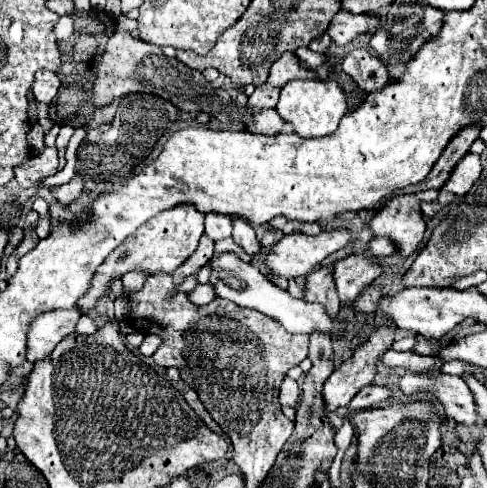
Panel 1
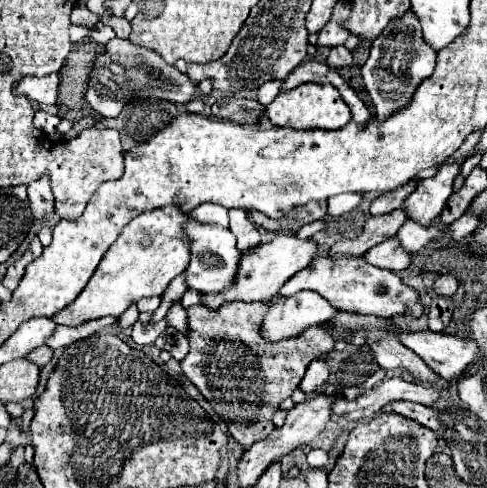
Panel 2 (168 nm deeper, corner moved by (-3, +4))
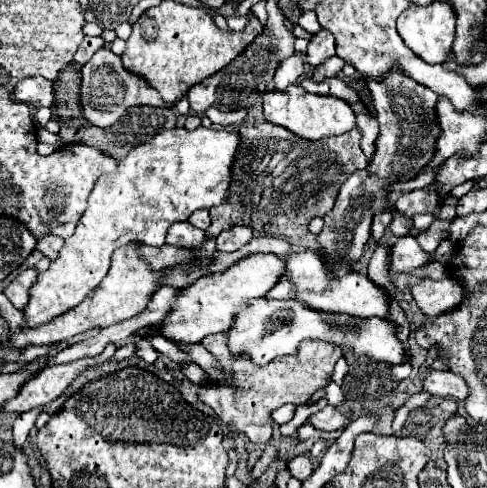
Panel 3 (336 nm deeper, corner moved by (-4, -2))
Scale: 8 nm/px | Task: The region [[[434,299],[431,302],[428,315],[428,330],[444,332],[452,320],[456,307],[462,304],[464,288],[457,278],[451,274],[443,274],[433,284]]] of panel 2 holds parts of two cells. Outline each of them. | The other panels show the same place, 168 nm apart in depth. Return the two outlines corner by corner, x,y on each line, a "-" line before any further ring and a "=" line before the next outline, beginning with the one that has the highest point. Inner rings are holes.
443,274
433,284
433,294
438,297
452,297
460,288
461,283
451,274
=
460,285
458,291
452,297
434,296
431,302
428,315
428,330
432,332
444,332
446,326
452,320
456,307
462,304
464,297
463,285

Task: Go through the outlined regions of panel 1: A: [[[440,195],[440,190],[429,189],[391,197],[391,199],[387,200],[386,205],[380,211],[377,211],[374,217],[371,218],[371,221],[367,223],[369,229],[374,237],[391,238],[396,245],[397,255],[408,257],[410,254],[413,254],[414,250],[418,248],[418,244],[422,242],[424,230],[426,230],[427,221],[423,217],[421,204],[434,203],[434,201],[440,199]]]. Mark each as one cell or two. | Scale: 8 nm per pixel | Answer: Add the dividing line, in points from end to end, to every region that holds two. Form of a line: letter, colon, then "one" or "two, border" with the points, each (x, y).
A: one

